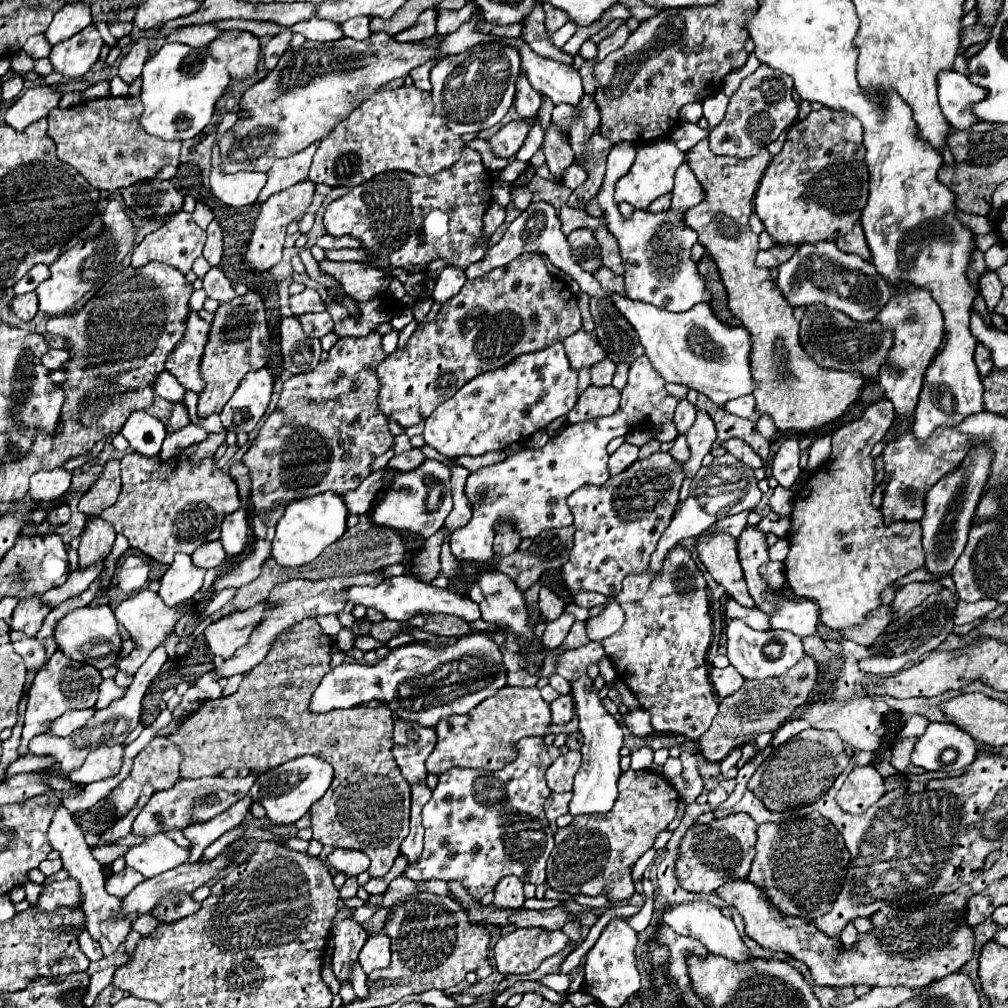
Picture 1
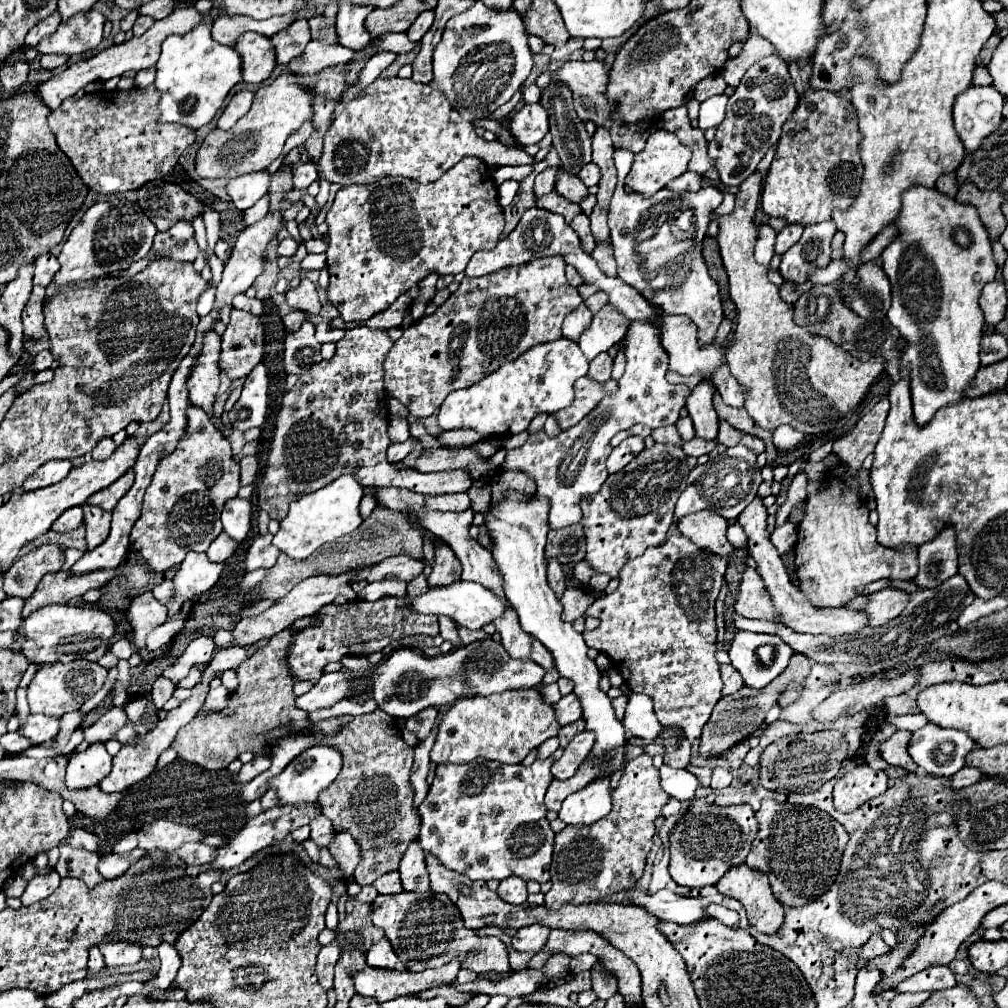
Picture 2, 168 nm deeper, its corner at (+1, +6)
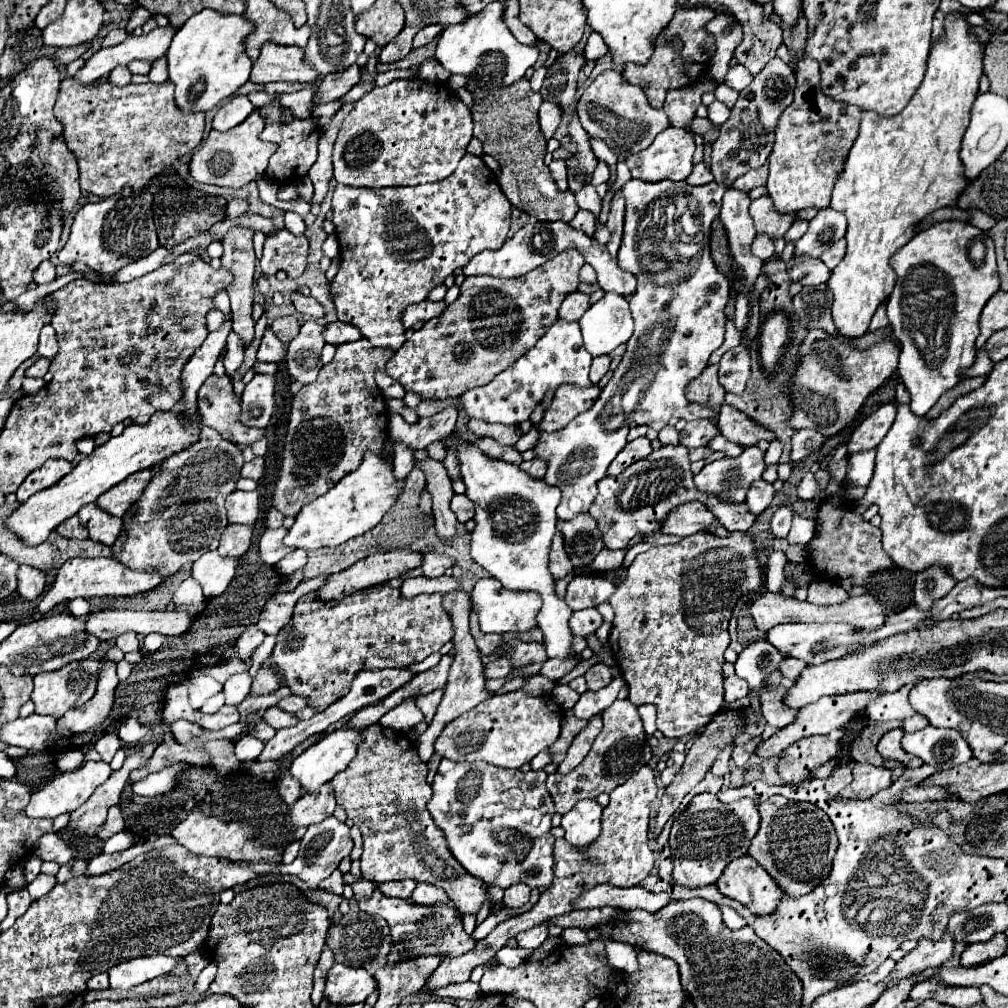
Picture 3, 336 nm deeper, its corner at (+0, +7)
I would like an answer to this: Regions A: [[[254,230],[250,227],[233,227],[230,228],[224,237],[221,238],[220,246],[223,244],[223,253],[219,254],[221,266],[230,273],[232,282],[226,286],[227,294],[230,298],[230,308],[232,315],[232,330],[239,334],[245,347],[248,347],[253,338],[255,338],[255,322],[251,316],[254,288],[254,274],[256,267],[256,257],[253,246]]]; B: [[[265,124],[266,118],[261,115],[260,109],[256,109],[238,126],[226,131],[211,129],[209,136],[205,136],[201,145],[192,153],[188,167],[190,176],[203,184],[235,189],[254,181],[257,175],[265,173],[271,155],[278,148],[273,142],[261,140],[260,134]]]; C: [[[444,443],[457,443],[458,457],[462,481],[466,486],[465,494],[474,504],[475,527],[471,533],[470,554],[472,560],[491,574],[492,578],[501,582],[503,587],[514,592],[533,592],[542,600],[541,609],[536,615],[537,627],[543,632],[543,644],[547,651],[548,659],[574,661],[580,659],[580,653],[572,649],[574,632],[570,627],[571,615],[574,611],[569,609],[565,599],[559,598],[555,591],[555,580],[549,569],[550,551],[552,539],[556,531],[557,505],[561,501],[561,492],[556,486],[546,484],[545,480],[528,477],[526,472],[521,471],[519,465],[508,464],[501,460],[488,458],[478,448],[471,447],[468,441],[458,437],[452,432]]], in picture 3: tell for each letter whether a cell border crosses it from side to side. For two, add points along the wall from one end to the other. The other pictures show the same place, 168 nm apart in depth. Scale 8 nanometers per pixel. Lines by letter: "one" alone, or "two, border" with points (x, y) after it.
A: one
B: one
C: one

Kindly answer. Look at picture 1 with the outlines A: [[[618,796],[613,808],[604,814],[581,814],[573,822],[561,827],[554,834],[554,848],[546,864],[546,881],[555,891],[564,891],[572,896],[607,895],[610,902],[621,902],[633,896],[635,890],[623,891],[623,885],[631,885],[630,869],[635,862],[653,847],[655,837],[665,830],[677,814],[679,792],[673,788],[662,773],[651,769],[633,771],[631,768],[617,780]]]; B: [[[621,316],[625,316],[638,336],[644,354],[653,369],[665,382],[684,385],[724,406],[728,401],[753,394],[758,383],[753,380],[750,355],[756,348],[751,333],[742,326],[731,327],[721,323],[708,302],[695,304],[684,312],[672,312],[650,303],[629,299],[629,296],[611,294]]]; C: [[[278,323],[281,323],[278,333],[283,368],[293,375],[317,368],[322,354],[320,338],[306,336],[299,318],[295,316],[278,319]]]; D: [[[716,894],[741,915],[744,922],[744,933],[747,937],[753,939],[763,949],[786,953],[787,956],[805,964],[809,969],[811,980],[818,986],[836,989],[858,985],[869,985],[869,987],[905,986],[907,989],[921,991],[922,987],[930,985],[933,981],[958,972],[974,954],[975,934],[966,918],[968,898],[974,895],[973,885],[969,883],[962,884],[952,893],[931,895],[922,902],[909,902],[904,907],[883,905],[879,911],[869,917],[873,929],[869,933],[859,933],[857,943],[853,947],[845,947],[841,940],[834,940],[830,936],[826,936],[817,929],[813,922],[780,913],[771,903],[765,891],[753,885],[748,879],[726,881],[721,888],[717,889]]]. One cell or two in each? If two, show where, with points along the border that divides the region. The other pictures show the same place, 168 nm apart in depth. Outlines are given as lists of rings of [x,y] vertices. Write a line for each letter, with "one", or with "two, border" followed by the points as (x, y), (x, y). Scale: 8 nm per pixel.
A: one
B: one
C: one
D: one

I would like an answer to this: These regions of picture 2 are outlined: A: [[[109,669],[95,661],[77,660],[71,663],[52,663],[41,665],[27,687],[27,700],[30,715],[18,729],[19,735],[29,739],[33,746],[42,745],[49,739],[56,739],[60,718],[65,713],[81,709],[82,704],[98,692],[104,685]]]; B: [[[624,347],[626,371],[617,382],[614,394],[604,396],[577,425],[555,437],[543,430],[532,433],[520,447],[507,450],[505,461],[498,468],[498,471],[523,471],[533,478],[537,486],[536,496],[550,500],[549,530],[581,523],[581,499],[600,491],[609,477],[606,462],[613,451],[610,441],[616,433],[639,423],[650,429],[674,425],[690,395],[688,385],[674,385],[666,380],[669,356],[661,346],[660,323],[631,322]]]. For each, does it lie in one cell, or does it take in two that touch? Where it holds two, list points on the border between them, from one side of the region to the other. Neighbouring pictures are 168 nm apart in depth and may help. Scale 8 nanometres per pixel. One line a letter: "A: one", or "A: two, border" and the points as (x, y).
A: two, border (30, 714), (42, 713), (59, 718)
B: one

